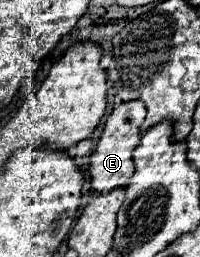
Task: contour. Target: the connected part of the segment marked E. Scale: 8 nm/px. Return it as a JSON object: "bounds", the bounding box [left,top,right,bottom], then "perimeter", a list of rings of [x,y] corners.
{"bounds":[89,101,145,193],"perimeter":[[[129,101],[121,103],[113,113],[109,115],[105,129],[97,141],[97,147],[91,153],[89,163],[89,175],[91,175],[91,191],[97,193],[109,193],[109,189],[125,187],[129,177],[133,175],[133,151],[141,141],[139,125],[145,119],[145,105],[141,101]]]}

